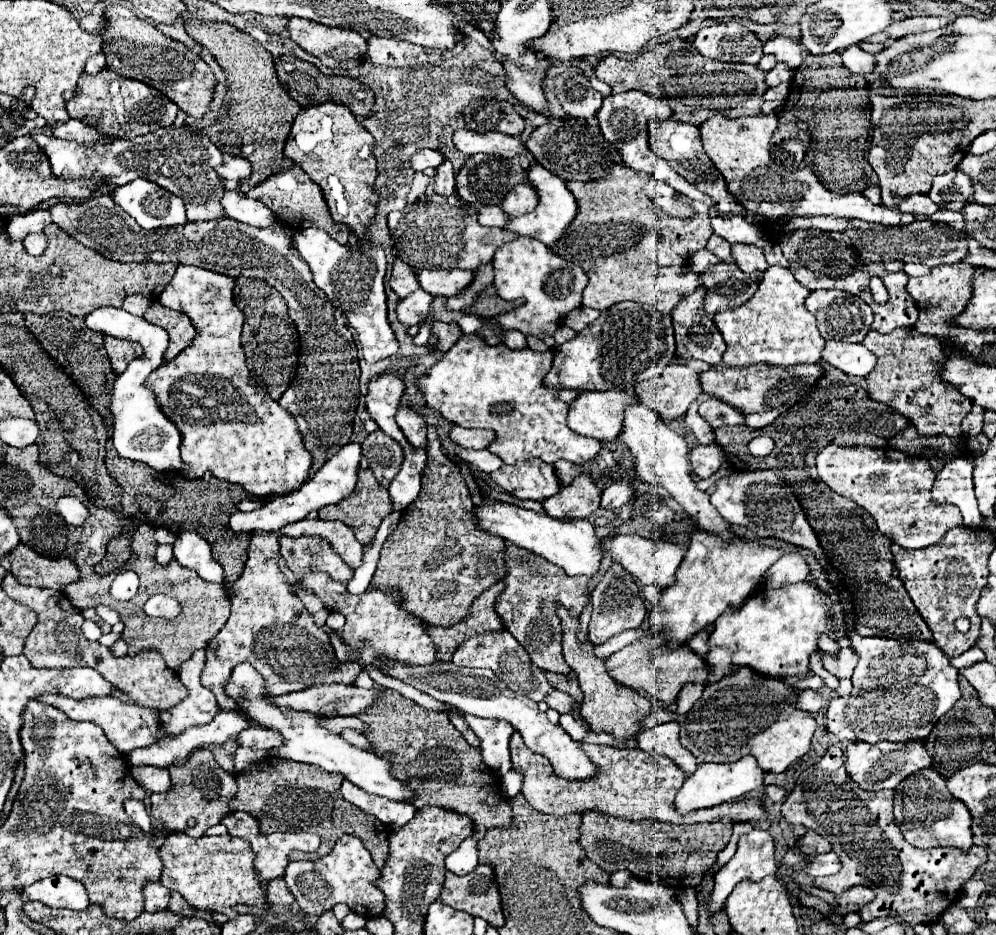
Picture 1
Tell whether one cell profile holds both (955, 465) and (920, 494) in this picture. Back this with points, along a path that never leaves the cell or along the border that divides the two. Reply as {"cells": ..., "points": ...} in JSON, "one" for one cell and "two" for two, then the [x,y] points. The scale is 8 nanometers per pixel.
{"cells":"two","points":[[936,470],[936,480],[934,480],[934,486],[932,486],[931,491],[932,502],[937,505],[954,505],[962,512]]}

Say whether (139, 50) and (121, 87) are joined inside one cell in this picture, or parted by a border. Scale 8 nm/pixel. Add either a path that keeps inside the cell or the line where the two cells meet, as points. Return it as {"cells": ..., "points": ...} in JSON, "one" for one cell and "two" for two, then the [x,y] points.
{"cells":"two","points":[[106,67],[112,69],[120,76],[139,80],[152,88],[156,88],[156,90],[165,94],[181,109]]}

